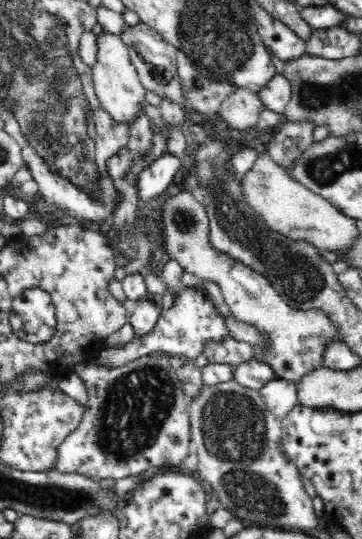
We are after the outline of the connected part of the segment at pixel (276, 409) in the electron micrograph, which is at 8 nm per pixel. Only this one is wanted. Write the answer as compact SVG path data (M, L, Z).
M270 380L260 390L267 409L277 417L285 417L298 405L297 386L289 380Z

